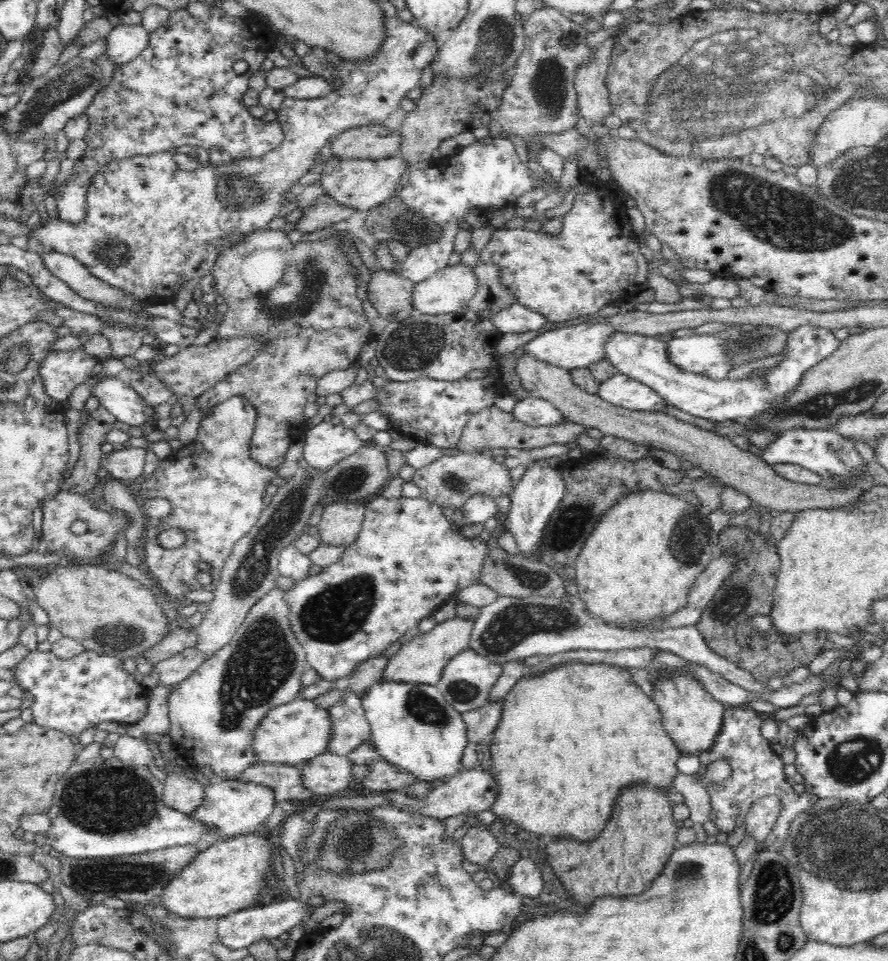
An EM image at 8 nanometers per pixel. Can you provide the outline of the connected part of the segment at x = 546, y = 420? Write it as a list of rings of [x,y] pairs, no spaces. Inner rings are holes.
[[[526,397],[517,401],[512,414],[519,422],[534,427],[556,426],[568,422],[560,409],[538,397]]]

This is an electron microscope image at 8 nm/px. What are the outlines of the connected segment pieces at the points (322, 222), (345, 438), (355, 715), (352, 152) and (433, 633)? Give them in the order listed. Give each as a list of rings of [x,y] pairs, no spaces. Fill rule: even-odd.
[[[330,195],[318,197],[311,205],[303,209],[299,216],[299,222],[292,228],[300,232],[314,232],[318,230],[330,230],[330,226],[349,219],[355,210],[339,204]]]
[[[328,422],[308,428],[305,436],[302,443],[304,460],[311,468],[324,471],[358,452],[365,442],[353,430]]]
[[[349,678],[336,680],[335,687],[342,689],[344,698],[328,709],[332,719],[332,736],[328,753],[348,756],[362,742],[371,740],[371,726],[367,721],[361,698],[349,686]]]
[[[382,124],[356,126],[331,141],[333,156],[344,160],[378,160],[401,153],[401,131]]]
[[[456,615],[450,620],[440,622],[430,632],[416,636],[408,644],[402,645],[398,653],[389,659],[386,670],[384,670],[383,680],[437,686],[438,682],[442,680],[441,674],[448,662],[460,652],[469,649],[474,624],[474,620]]]

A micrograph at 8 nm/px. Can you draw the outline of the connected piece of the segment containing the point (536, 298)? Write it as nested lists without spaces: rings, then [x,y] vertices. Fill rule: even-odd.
[[[580,170],[582,182],[589,186],[586,193],[576,195],[573,208],[564,215],[564,225],[559,234],[542,233],[526,228],[498,228],[488,243],[479,252],[479,262],[495,264],[500,268],[500,283],[508,288],[516,303],[523,304],[541,314],[549,322],[563,323],[578,316],[596,314],[608,304],[632,302],[636,294],[647,287],[647,260],[638,248],[638,234],[632,230],[627,214],[618,208],[620,218],[616,220],[616,198],[618,207],[624,202],[624,194],[616,194],[610,182],[602,182],[585,170]]]

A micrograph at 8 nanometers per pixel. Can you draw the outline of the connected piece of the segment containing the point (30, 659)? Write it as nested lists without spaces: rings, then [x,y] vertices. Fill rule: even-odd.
[[[86,649],[78,656],[62,659],[51,651],[36,651],[29,652],[13,671],[16,685],[34,696],[33,722],[70,737],[79,737],[93,725],[134,724],[148,711],[147,689],[124,671],[123,660],[118,657],[98,655]]]

